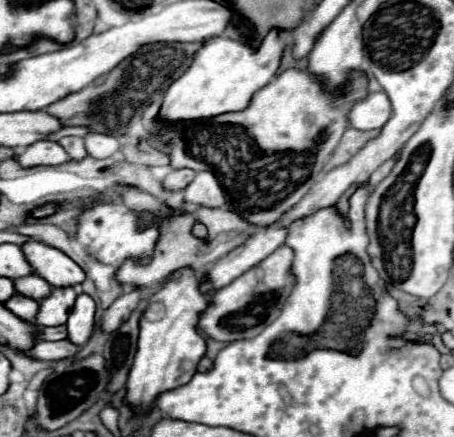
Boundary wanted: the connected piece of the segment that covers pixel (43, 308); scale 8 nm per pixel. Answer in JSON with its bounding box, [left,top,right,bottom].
[36,288,76,326]

